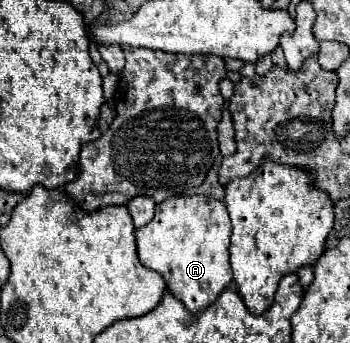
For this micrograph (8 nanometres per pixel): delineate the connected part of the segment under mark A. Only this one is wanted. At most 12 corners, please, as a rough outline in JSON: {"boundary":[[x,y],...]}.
{"boundary":[[213,196],[157,204],[139,262],[189,312],[229,286],[231,220]]}

